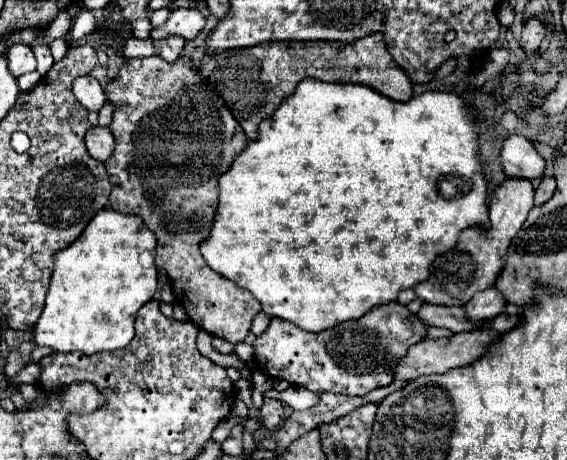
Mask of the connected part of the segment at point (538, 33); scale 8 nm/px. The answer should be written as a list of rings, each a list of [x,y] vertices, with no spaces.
[[[530,16],[526,22],[524,22],[524,30],[522,30],[522,50],[524,54],[534,54],[544,38],[544,24],[536,18],[536,16]]]

